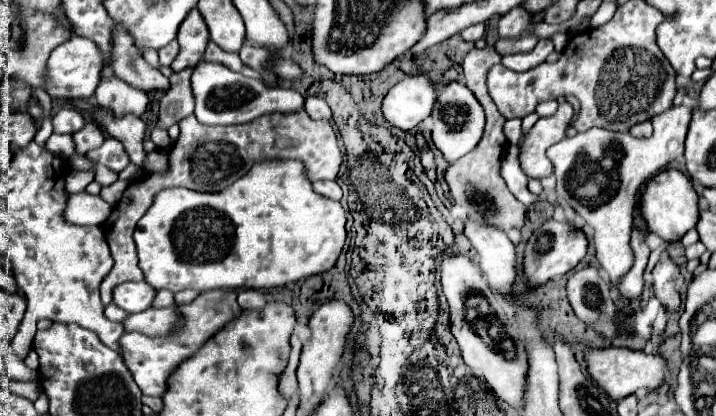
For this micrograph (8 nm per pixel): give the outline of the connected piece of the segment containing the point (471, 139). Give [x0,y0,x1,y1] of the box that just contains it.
[432,81,484,163]

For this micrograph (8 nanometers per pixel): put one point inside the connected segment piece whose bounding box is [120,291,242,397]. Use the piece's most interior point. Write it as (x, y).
(150, 359)

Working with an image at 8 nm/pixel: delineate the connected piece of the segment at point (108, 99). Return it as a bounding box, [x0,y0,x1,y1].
[94,75,148,115]

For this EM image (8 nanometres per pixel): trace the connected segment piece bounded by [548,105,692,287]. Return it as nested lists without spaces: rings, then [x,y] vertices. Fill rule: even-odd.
[[[680,105],[652,119],[652,137],[638,139],[630,133],[614,133],[592,127],[584,133],[576,133],[574,137],[564,137],[560,143],[548,149],[548,159],[554,165],[558,199],[564,199],[578,215],[582,215],[586,225],[592,227],[598,263],[614,287],[634,263],[630,231],[634,209],[638,205],[638,193],[642,185],[658,173],[658,169],[684,155],[684,139],[690,117],[690,107]]]

